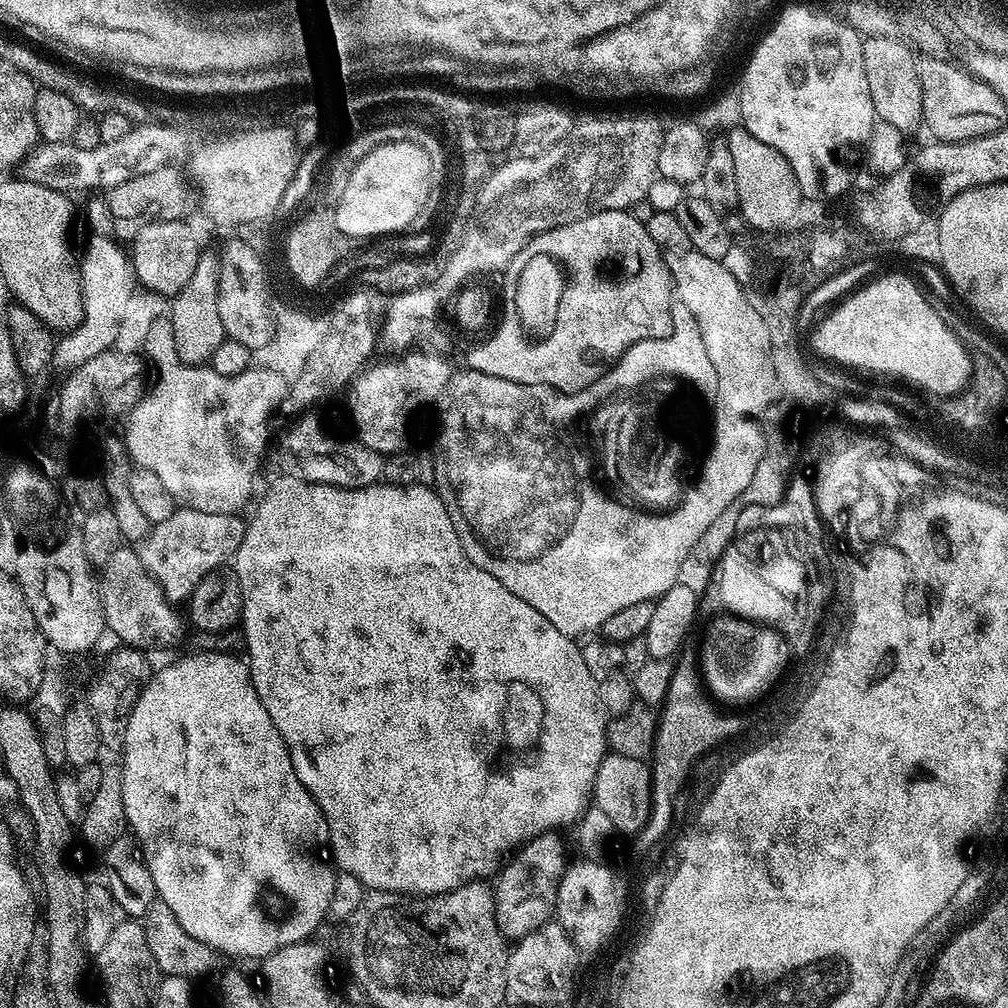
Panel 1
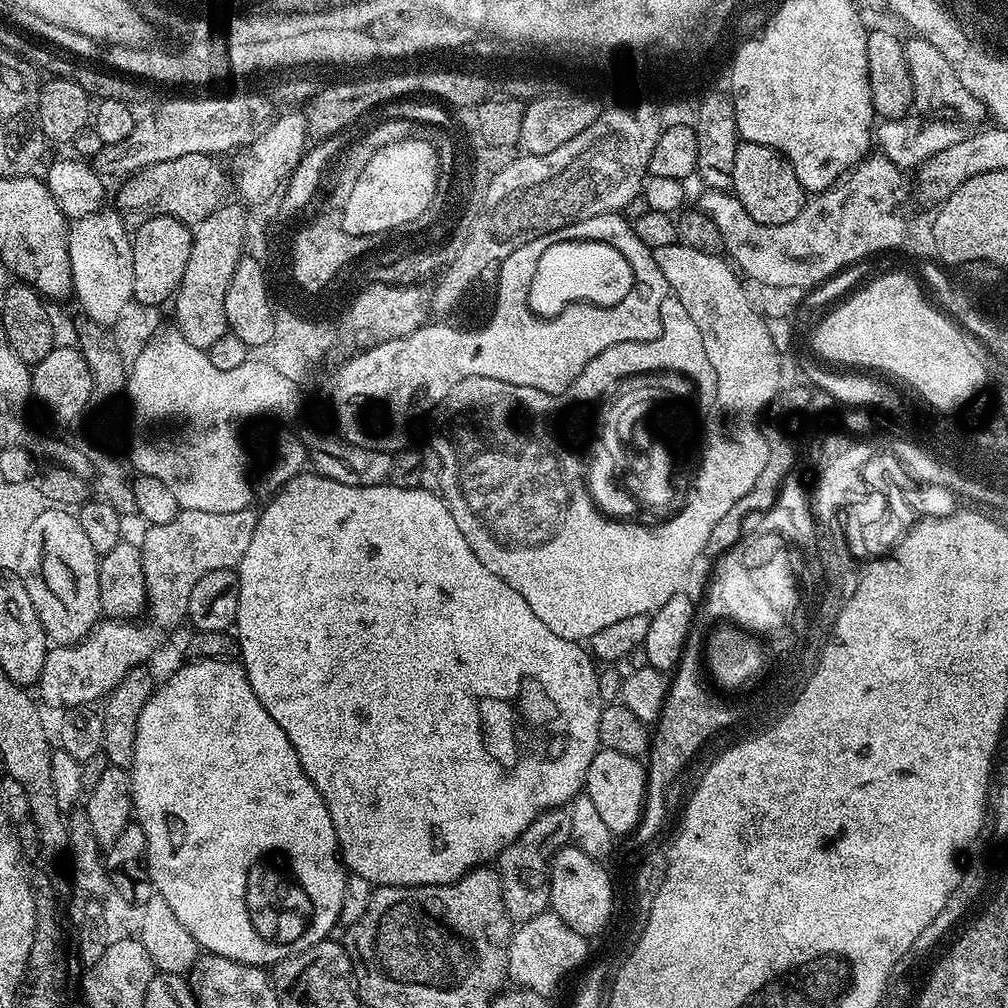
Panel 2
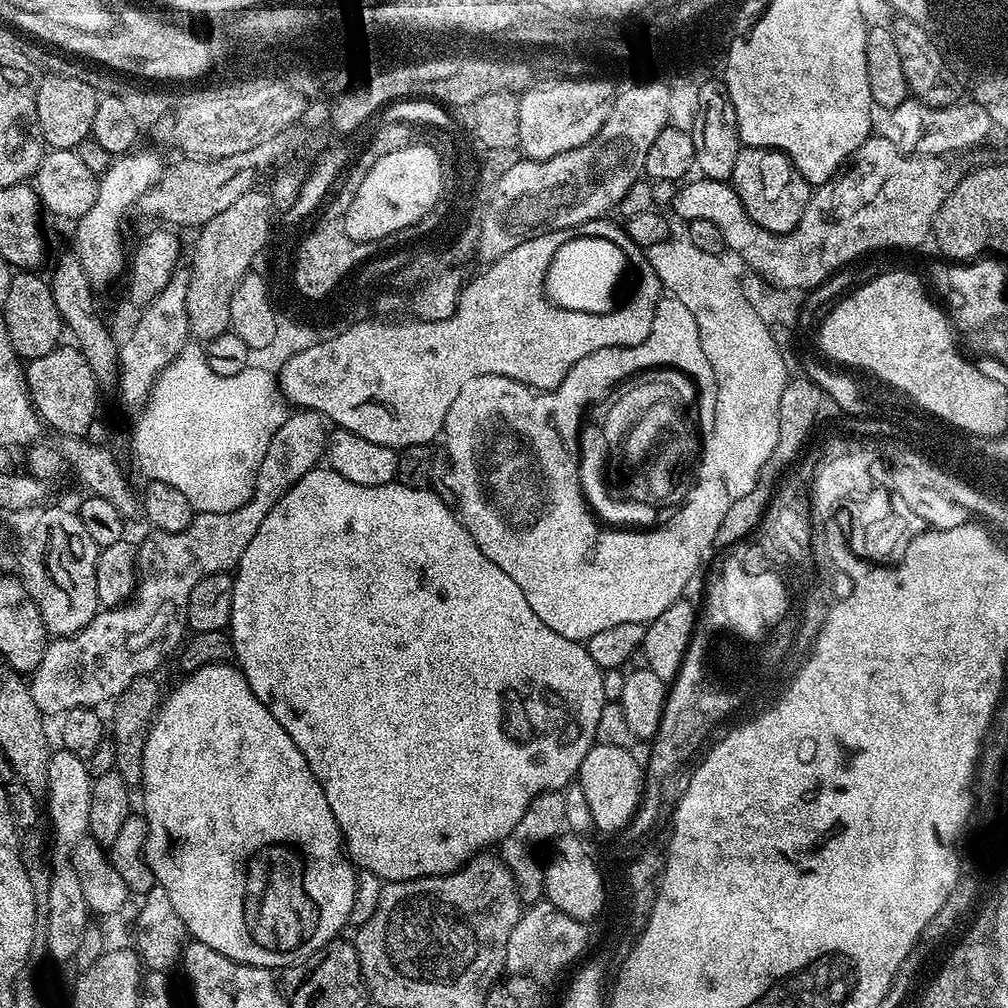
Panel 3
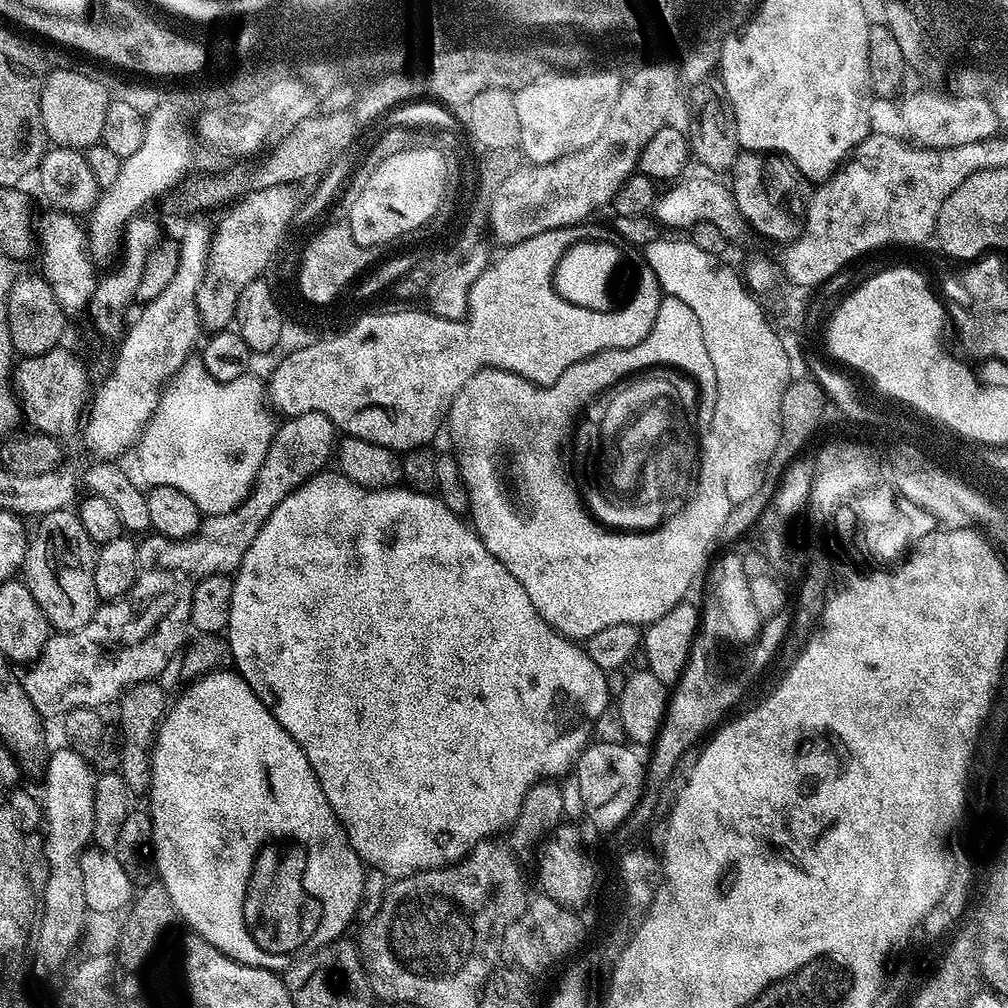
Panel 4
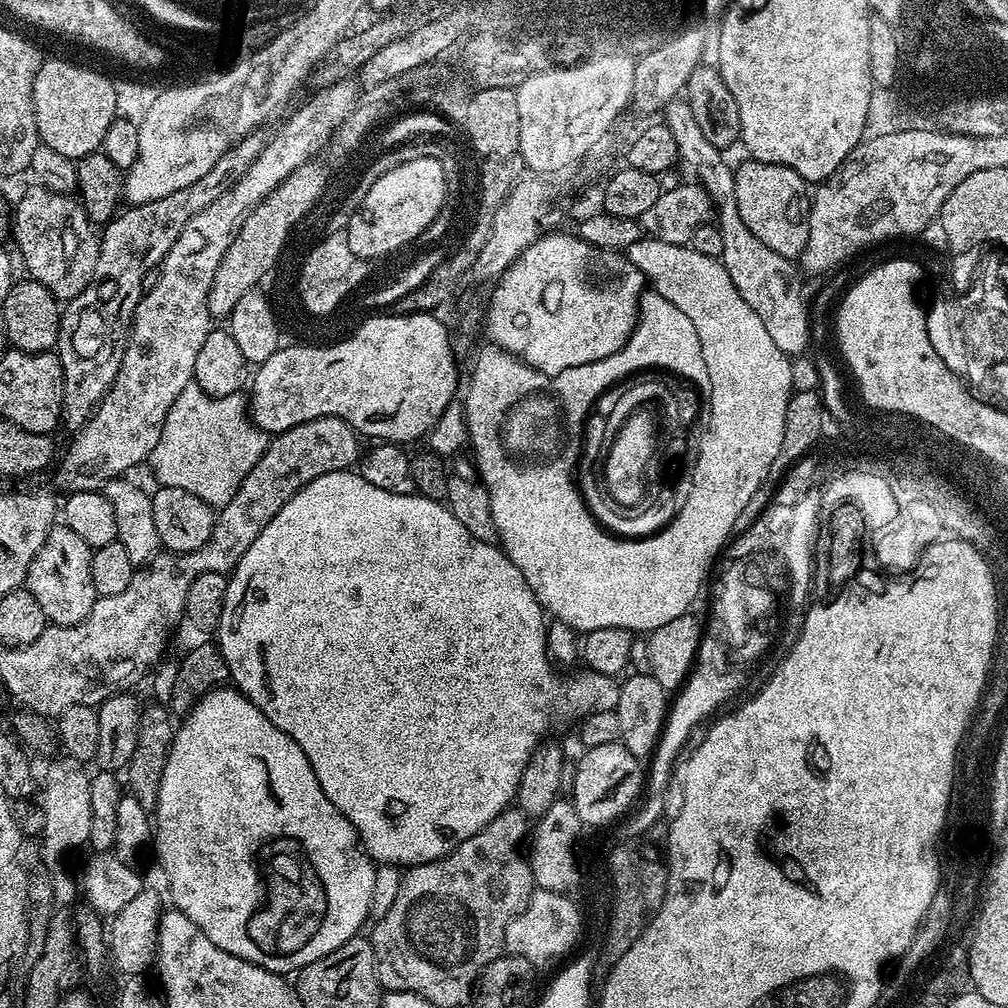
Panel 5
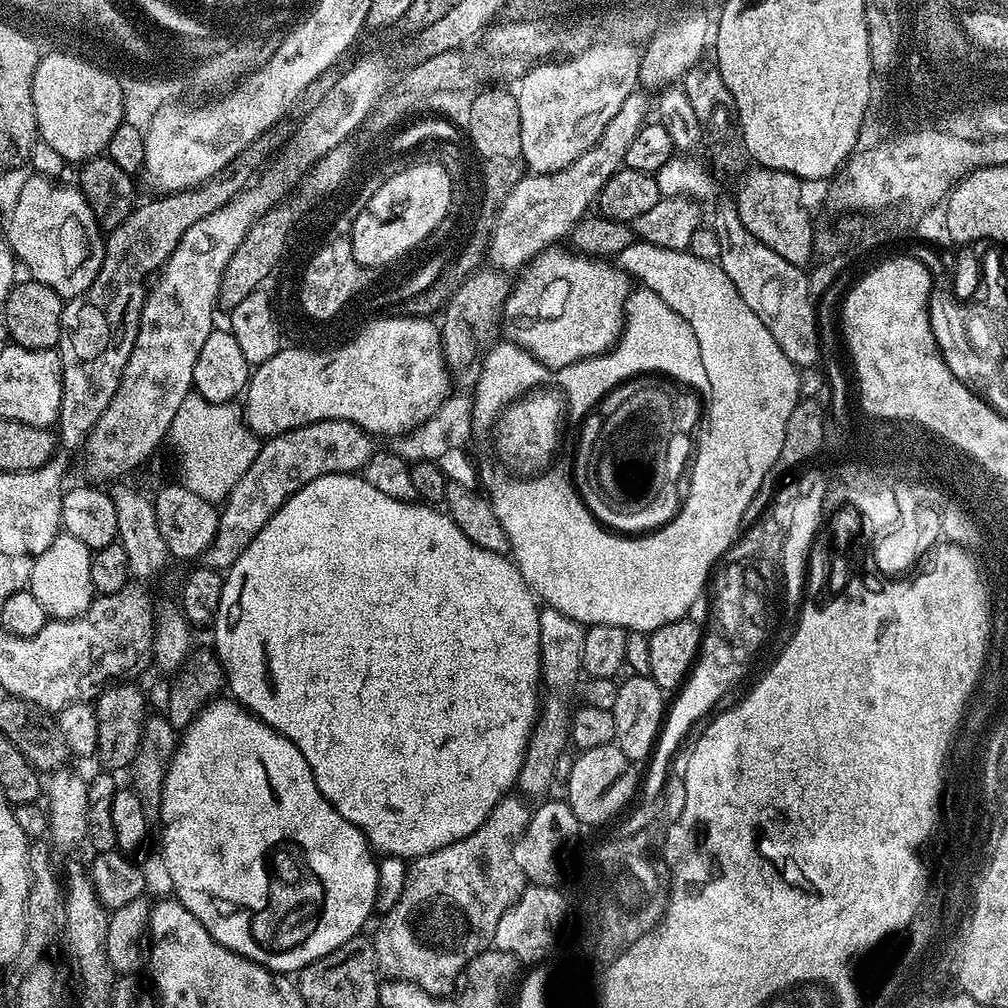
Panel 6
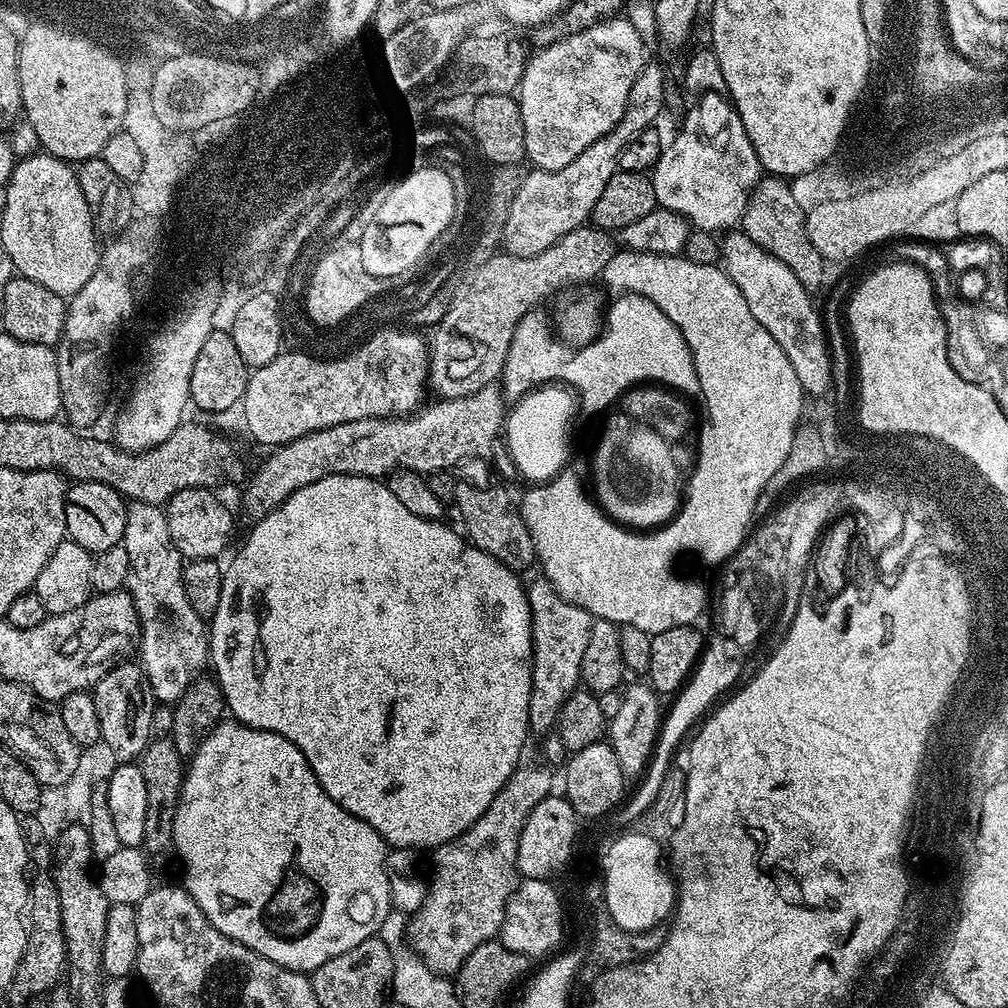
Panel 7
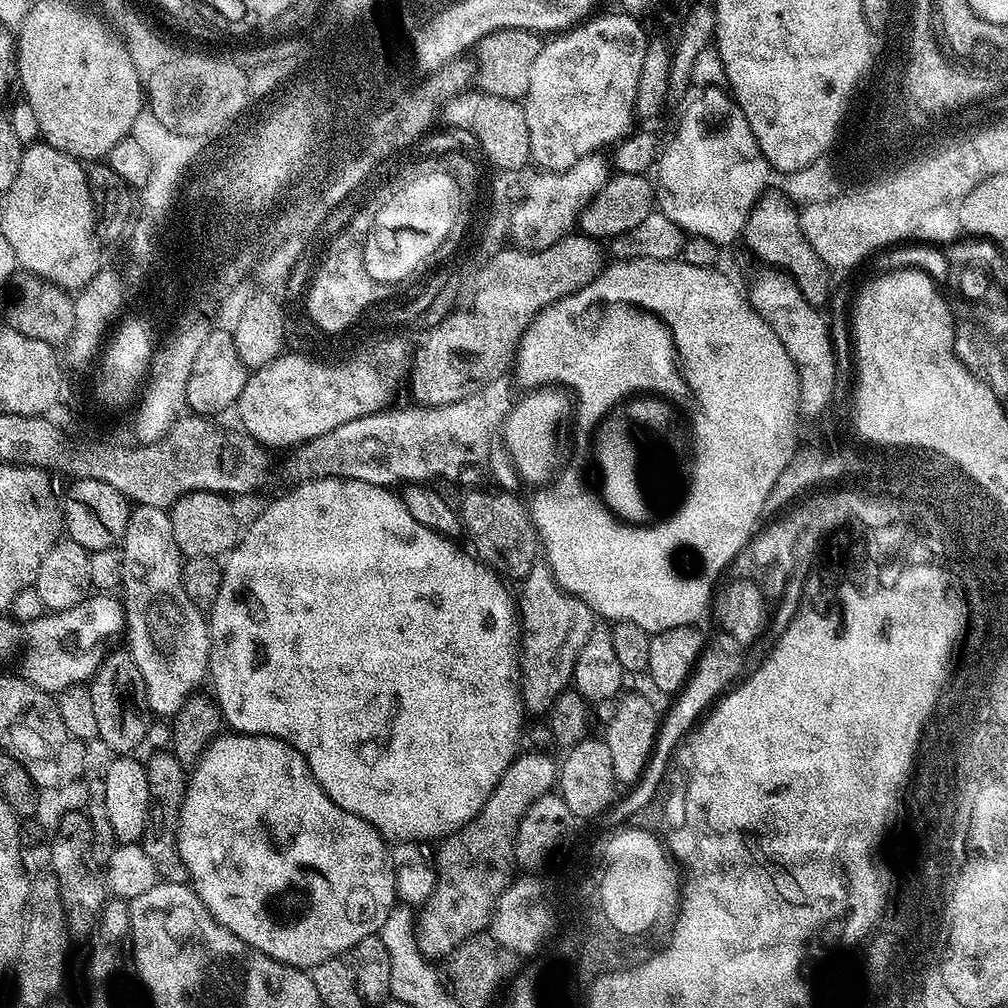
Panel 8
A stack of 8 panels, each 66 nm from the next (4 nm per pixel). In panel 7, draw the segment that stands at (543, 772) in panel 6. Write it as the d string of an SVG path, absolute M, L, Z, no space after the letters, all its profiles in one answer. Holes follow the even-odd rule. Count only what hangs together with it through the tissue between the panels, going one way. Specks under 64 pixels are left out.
M554 590L528 592L532 615L532 693L528 722L533 733L548 734L557 727L559 712L567 698L578 688L582 677L582 654L590 642L593 616L586 609L571 604Z

